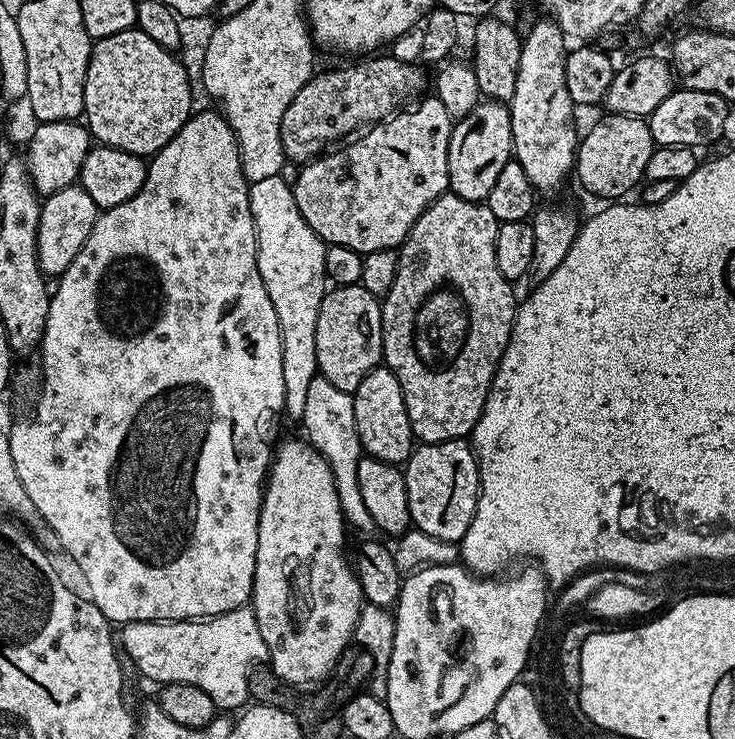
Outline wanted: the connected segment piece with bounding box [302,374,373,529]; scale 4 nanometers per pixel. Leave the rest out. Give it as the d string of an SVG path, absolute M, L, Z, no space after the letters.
M317 374L307 387L306 406L302 419L303 435L309 444L326 458L334 474L334 486L338 490L338 502L345 521L356 528L373 527L370 514L366 511L366 502L362 502L362 490L358 490L358 462L362 455L358 438L358 422L354 422L354 402L352 393L338 390L334 382Z

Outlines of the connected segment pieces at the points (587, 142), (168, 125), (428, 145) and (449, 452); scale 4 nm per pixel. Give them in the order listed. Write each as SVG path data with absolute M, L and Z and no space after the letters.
M605 115L605 120L600 120L588 133L583 133L576 149L576 162L574 165L575 179L580 179L580 184L588 192L601 196L604 202L616 202L624 196L636 183L639 185L644 180L646 162L650 162L650 154L654 147L654 141L648 129L647 119L638 116Z
M138 27L93 43L84 83L83 119L97 145L151 158L158 150L162 150L162 146L166 146L166 142L174 138L174 134L178 134L178 130L182 130L189 116L193 115L194 107L192 108L192 84L188 81L188 72L176 55L173 49L163 48L161 44L154 42L154 38L150 38L150 34Z
M425 95L420 102L417 108L397 111L387 120L371 125L363 135L356 138L361 140L353 139L348 142L353 144L340 146L345 148L337 147L327 155L321 154L297 171L300 173L291 185L294 200L302 218L326 245L350 246L350 250L361 254L387 248L399 249L414 222L418 222L421 214L449 191L448 147L454 121L450 114L446 114L446 106L442 106L436 95Z
M467 439L447 440L437 444L413 447L412 456L403 465L406 482L406 502L410 502L411 527L442 538L442 542L457 543L466 534L474 518L480 493L480 467Z

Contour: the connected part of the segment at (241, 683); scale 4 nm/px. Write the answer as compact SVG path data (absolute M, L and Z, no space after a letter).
M248 606L235 608L221 616L209 616L203 620L139 620L138 622L130 622L119 629L118 644L126 660L126 655L128 655L129 662L132 663L146 679L153 680L156 686L163 686L165 684L189 684L190 686L198 686L198 690L206 690L206 694L210 694L210 698L215 702L217 709L220 710L224 710L224 708L236 708L235 710L240 710L249 703L247 675L250 674L250 670L255 664L265 663L268 659L266 642L262 642L262 630L258 630L258 622L254 618L251 607Z

